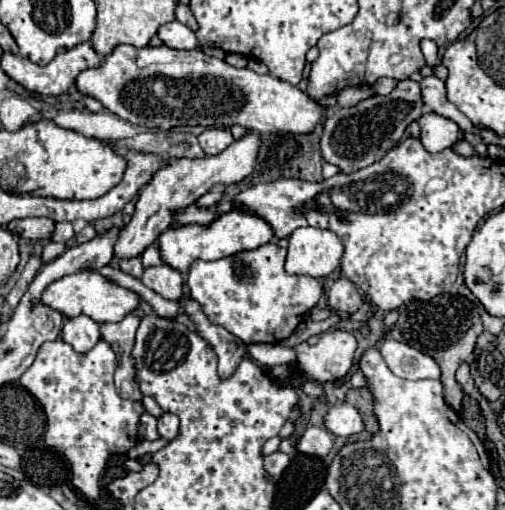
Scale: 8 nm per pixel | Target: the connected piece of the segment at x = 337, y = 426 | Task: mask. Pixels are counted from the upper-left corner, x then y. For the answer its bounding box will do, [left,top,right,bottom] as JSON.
[323,401,363,437]

